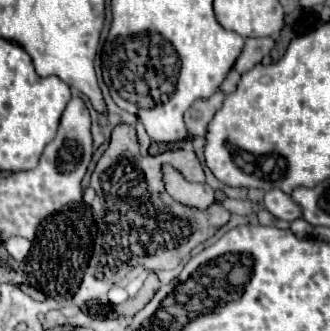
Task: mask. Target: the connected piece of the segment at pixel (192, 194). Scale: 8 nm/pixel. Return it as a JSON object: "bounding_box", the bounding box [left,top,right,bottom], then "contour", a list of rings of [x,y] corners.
{"bounding_box":[162,165,214,209],"contour":[[[164,165],[162,175],[166,191],[182,205],[194,205],[198,209],[206,209],[214,203],[214,191],[208,183],[192,183],[186,177],[182,177],[182,173],[172,165]]]}

